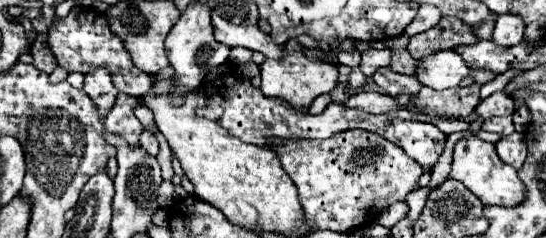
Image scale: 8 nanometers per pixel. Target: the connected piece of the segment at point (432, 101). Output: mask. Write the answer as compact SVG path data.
M423 86L419 94L413 96L411 104L407 106L409 110L417 108L423 116L433 118L433 116L467 116L469 112L475 110L475 106L481 102L479 92L471 92L477 86L465 88L467 94L461 94L461 88L447 88L447 90L433 90L429 86Z

